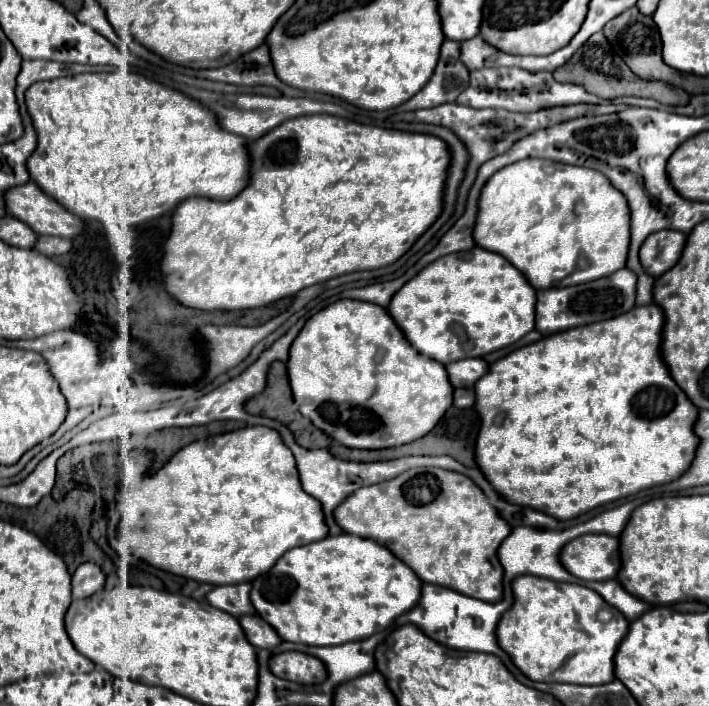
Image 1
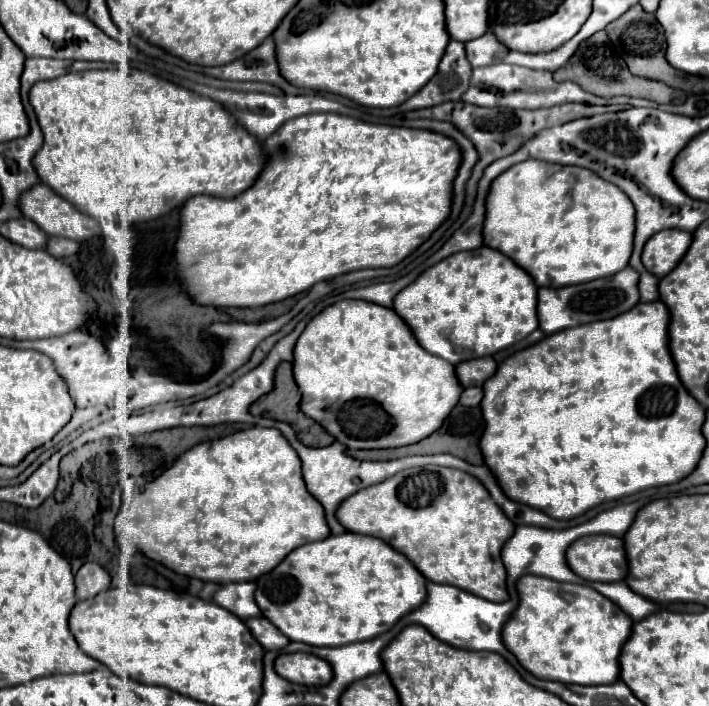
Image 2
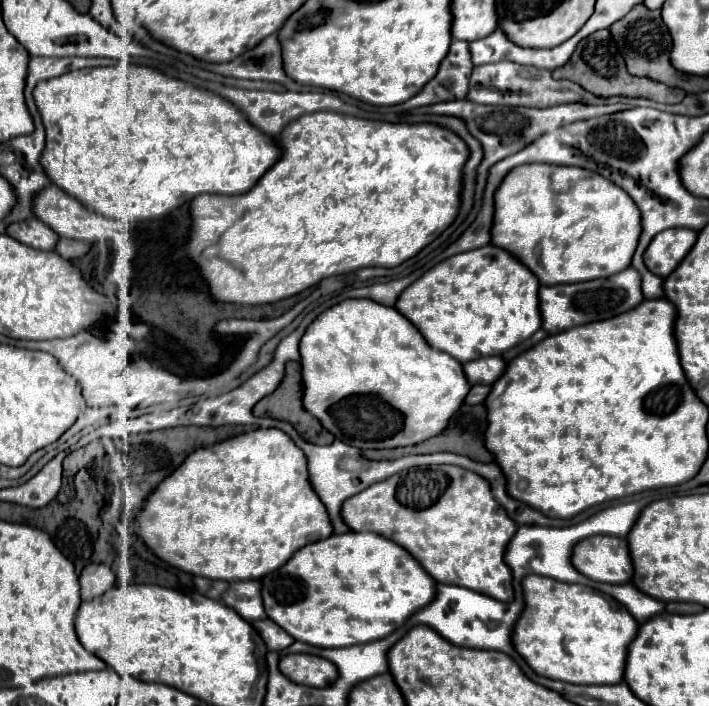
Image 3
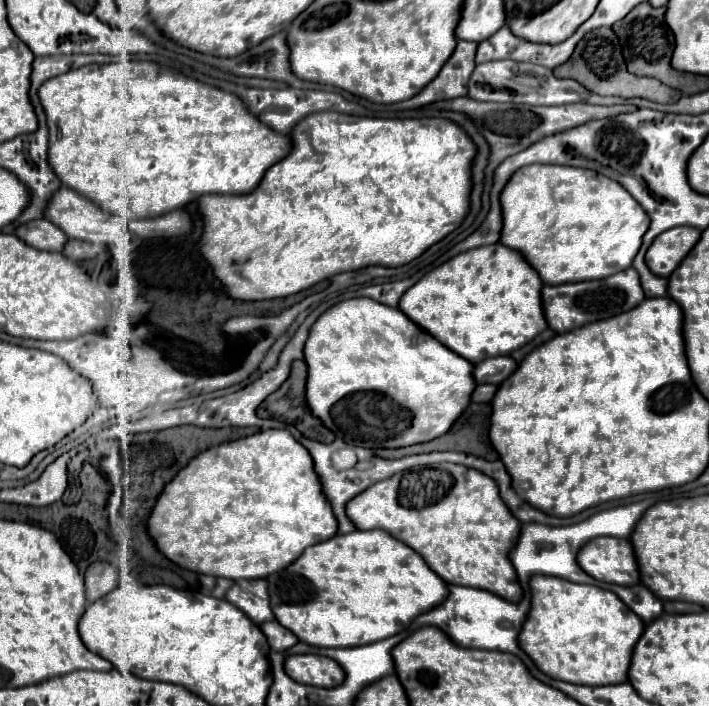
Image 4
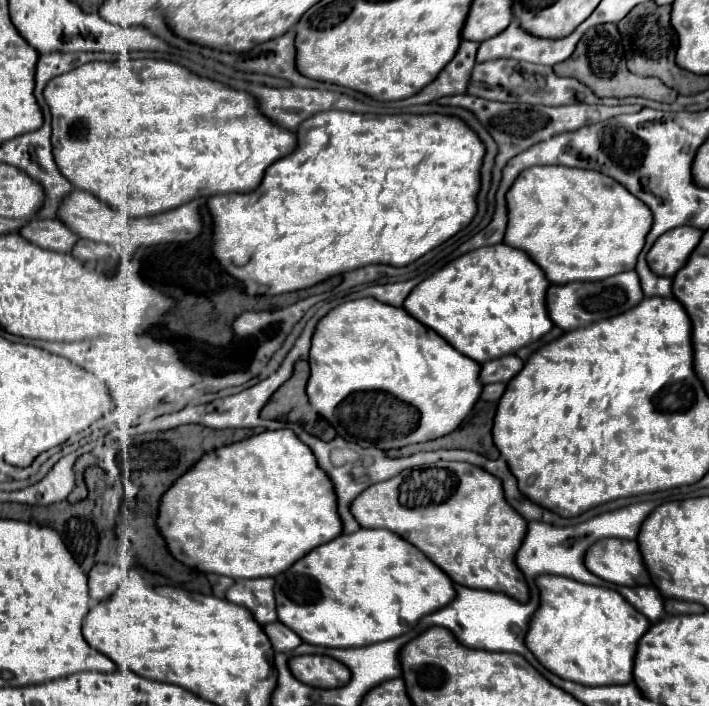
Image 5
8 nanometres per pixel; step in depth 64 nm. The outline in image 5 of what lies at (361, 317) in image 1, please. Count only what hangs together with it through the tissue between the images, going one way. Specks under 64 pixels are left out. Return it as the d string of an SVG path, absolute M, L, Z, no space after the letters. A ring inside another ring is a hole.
M360 298L360 300L350 300L344 302L336 308L332 308L324 318L320 318L314 336L312 336L312 348L310 348L310 380L308 380L308 398L310 404L316 408L316 412L326 418L334 430L338 432L338 436L342 436L346 442L356 442L362 448L380 448L380 450L390 450L390 448L402 448L408 444L418 444L418 442L428 442L440 436L450 434L452 430L456 430L460 426L460 422L472 412L480 392L482 392L482 382L478 380L478 368L480 364L466 358L464 354L460 354L456 348L452 348L444 338L440 338L434 330L424 328L424 324L420 324L418 320L414 320L404 308L396 308L384 302L378 302L376 298Z

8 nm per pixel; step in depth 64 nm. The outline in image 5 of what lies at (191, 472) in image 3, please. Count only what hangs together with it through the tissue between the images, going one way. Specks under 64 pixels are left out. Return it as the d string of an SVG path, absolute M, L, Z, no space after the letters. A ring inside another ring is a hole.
M284 428L284 430L266 430L262 434L250 436L246 440L240 440L236 444L230 446L220 446L212 452L208 452L206 456L202 456L202 460L198 460L188 472L184 472L162 496L160 500L160 508L158 508L158 518L156 518L156 528L160 532L160 536L166 542L168 552L182 562L188 568L198 568L200 572L212 572L212 574L220 574L220 576L230 576L230 578L264 578L264 576L274 576L286 568L290 568L290 564L294 564L294 560L300 560L306 552L310 552L310 548L316 548L318 544L326 544L326 540L334 540L334 536L342 534L342 524L340 524L340 516L336 512L336 498L334 498L334 488L330 486L330 478L322 472L322 468L318 468L314 454L310 452L310 448L306 444L302 444L298 440L298 436Z

